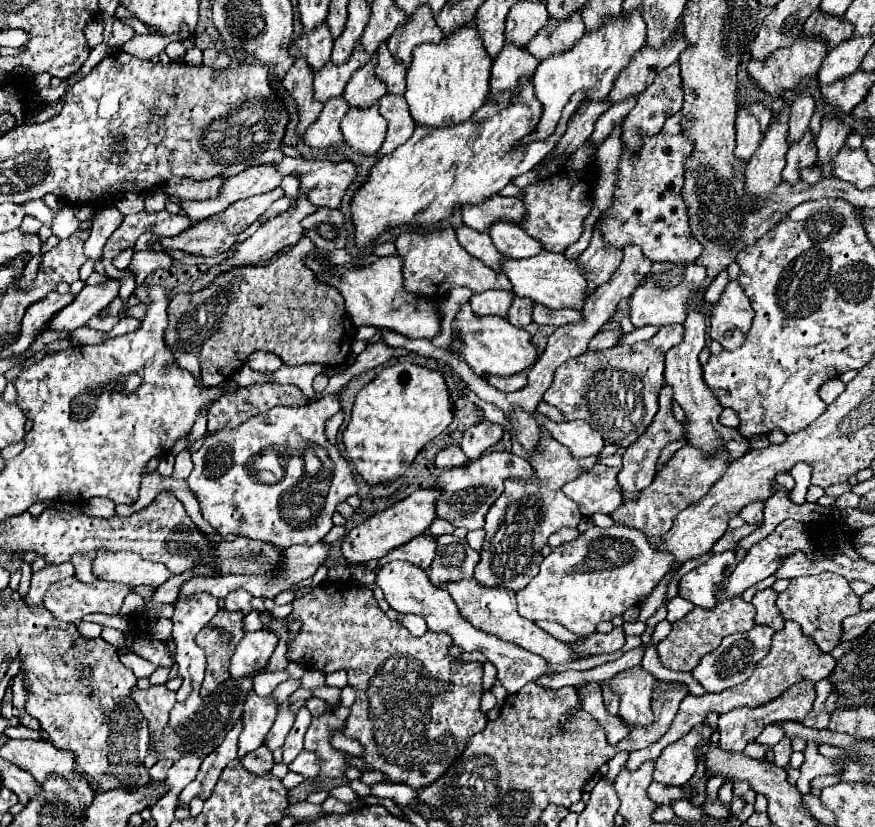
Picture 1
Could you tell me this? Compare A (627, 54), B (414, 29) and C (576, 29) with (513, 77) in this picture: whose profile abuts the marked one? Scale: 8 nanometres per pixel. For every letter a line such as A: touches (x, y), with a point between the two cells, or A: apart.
A: touches (535, 70)
B: apart
C: touches (532, 55)

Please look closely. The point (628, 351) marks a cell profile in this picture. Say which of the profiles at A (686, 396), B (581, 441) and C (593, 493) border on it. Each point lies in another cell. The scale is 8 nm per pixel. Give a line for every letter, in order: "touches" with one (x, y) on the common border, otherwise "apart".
A: touches (671, 348)
B: touches (590, 426)
C: apart

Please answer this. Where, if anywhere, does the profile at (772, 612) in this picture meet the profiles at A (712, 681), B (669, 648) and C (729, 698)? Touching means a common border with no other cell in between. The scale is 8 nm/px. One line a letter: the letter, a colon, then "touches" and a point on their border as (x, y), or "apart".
A: touches (766, 626)
B: touches (754, 611)
C: touches (783, 627)

